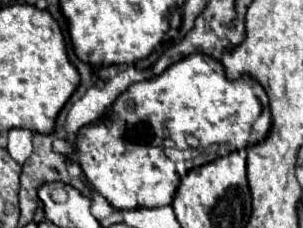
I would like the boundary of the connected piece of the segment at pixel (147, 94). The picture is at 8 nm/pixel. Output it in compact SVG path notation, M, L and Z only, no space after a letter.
M191 55L175 65L167 67L161 75L133 83L123 91L115 103L93 123L81 127L77 131L75 149L71 153L71 161L77 163L85 175L87 185L91 185L101 197L109 201L113 209L155 209L163 205L171 205L171 197L175 197L175 189L179 181L185 177L187 163L171 163L165 155L165 147L171 149L187 149L185 137L193 135L199 139L199 153L193 155L191 167L199 167L203 163L211 163L227 153L245 149L255 145L267 137L271 129L271 113L267 95L259 83L251 77L241 77L237 81L229 81L225 77L223 65L209 55Z

